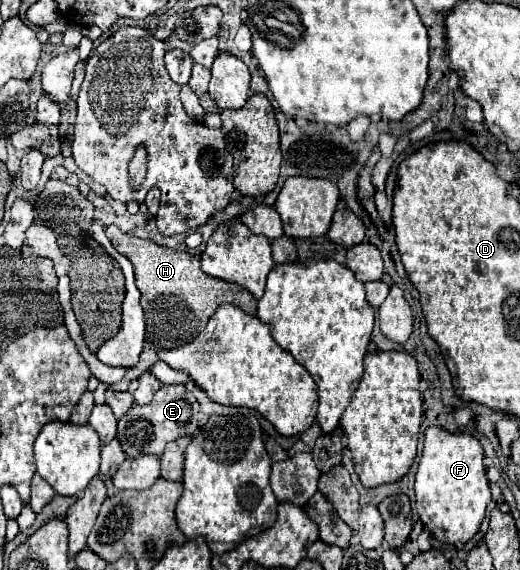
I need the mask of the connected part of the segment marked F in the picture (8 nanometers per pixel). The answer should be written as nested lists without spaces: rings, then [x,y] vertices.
[[[440,427],[424,431],[424,451],[416,473],[416,511],[424,527],[442,543],[466,543],[472,539],[484,519],[490,503],[490,487],[484,469],[484,451],[470,433],[448,433]]]

